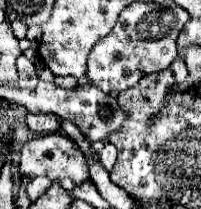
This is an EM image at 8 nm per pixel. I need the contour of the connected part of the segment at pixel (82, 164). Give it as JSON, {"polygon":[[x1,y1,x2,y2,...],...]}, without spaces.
{"polygon":[[46,133,30,139,20,151,18,173,22,177,48,177,86,181,88,161,66,133]]}

